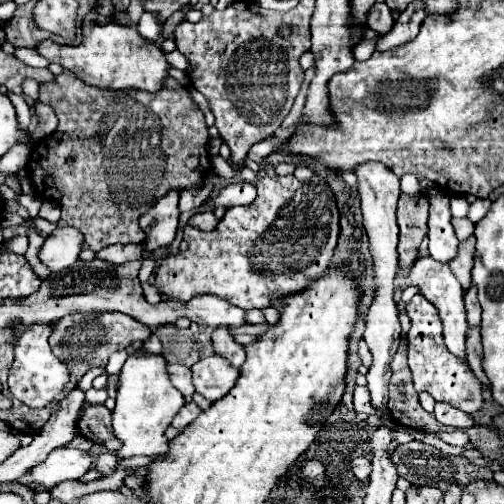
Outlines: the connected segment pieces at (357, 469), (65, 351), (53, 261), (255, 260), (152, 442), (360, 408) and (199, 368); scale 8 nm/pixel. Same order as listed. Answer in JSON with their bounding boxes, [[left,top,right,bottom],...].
[[353,457,371,481],[49,311,151,385],[39,227,81,271],[155,175,339,311],[113,349,185,457],[353,387,373,413],[193,355,239,401]]

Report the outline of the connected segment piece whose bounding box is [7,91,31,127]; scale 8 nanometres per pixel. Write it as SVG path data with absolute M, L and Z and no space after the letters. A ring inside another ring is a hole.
M7 93L7 97L11 99L11 103L15 105L15 111L17 111L17 117L21 119L21 123L25 123L25 127L29 127L29 117L31 117L31 109L29 105L23 101L23 97L15 95L15 93Z

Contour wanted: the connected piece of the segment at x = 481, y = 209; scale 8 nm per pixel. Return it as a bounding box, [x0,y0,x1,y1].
[467,199,491,223]

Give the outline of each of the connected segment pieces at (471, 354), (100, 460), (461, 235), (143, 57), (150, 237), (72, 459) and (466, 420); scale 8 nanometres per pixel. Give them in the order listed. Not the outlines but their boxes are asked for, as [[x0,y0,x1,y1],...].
[[465,327,489,387],[95,453,117,475],[451,218,473,241],[37,11,169,93],[139,191,179,249],[19,447,93,491],[435,403,475,429]]

